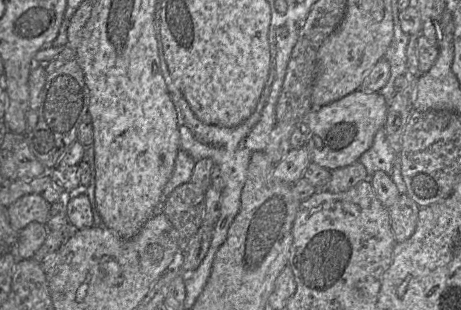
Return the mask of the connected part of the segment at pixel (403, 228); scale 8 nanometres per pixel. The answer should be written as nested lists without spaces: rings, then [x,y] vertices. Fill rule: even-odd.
[[[401,194],[387,209],[396,243],[408,240],[414,233],[420,207],[407,194]]]

